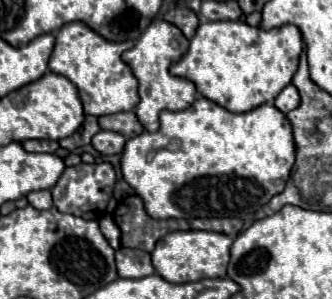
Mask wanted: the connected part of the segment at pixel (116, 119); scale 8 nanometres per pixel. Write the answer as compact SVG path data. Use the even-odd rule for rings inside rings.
M133 111L103 115L103 117L99 117L99 125L101 125L101 129L109 129L109 131L117 131L117 133L125 135L125 139L133 139L135 135L141 135L145 131Z

